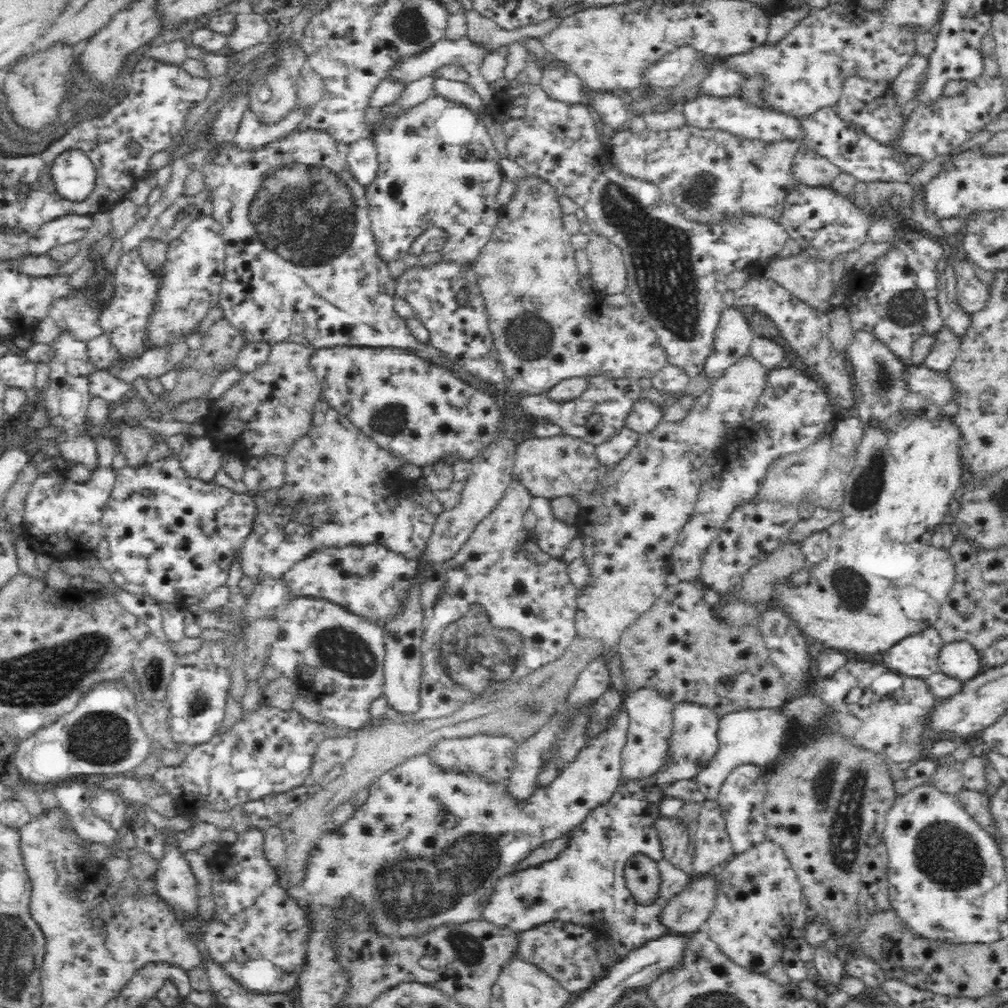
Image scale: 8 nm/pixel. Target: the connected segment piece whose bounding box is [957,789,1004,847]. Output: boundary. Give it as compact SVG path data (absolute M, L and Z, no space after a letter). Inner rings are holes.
M960 790L958 798L962 808L971 815L974 822L980 825L982 830L985 830L1000 847L1004 844L1002 833L998 829L998 823L994 819L994 813L990 806L989 797L984 792L977 792L977 790Z

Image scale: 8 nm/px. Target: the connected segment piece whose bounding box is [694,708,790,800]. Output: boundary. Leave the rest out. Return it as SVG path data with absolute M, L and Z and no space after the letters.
M774 708L742 709L719 717L716 729L717 749L709 761L697 772L694 782L698 784L701 800L714 800L730 771L740 764L772 765L778 754L787 747L790 720Z

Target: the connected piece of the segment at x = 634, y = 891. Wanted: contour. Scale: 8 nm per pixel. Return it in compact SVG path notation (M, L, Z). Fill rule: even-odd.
M634 854L628 858L624 869L626 885L630 889L633 900L647 905L656 896L662 882L657 862L646 854Z

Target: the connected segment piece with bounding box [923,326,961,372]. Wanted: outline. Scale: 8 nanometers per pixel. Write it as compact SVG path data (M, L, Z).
M943 327L936 334L936 342L923 364L935 371L948 372L959 355L961 339Z

